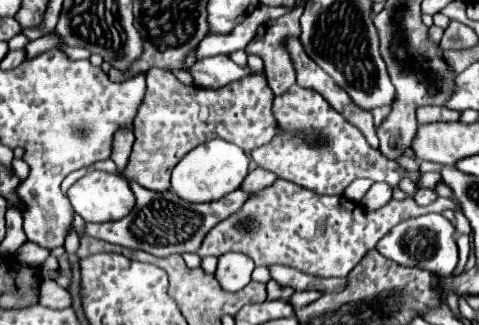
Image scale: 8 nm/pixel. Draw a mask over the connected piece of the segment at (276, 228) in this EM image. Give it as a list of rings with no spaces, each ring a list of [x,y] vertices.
[[[277,179],[271,187],[253,193],[235,215],[213,227],[197,253],[201,257],[221,257],[229,251],[239,251],[249,255],[255,265],[269,267],[279,263],[319,277],[347,277],[363,255],[397,223],[425,213],[441,214],[446,209],[456,211],[461,206],[457,201],[439,196],[432,204],[421,207],[413,197],[407,197],[403,201],[391,199],[385,207],[367,211],[361,203],[353,203],[343,195],[319,195],[291,181]]]

